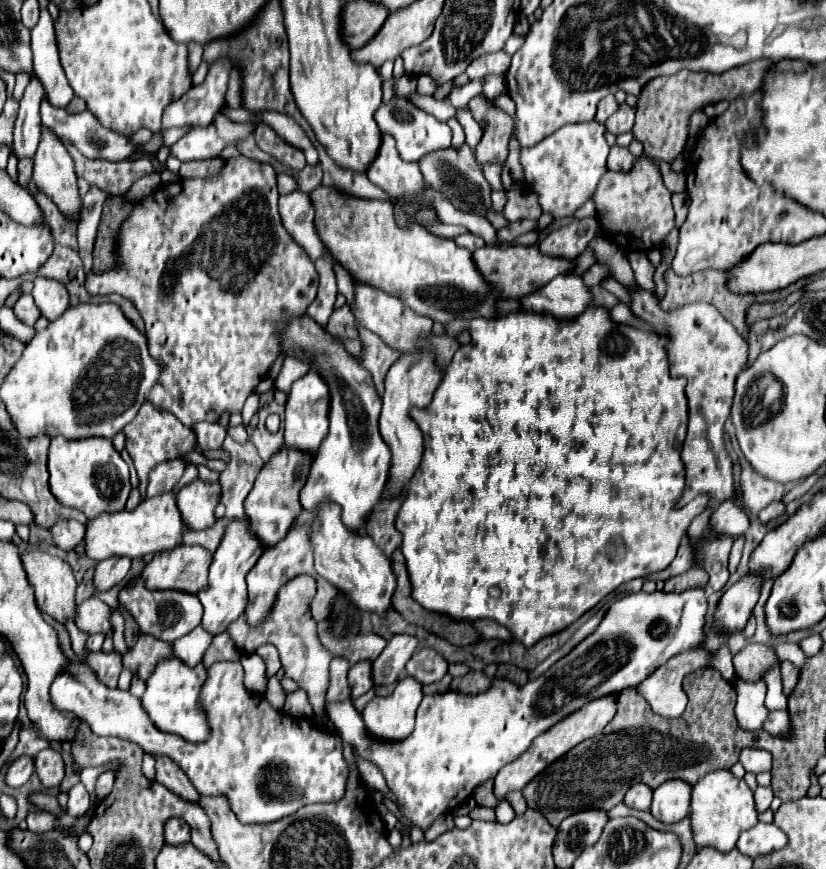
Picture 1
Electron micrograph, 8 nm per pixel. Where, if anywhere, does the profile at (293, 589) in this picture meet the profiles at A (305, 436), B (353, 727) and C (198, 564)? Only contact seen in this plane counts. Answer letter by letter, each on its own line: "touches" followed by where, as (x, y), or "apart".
A: apart
B: touches (324, 709)
C: apart

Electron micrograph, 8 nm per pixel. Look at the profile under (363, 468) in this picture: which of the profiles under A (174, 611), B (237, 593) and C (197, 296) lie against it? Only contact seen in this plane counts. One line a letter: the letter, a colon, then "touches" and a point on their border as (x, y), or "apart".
A: apart
B: apart
C: touches (284, 330)

